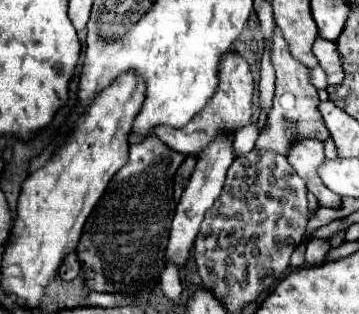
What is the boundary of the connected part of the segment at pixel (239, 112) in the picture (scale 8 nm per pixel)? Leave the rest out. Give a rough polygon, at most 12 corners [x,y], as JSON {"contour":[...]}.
{"contour":[[226,53],[220,85],[182,129],[156,137],[196,159],[220,135],[252,123],[254,79]]}

